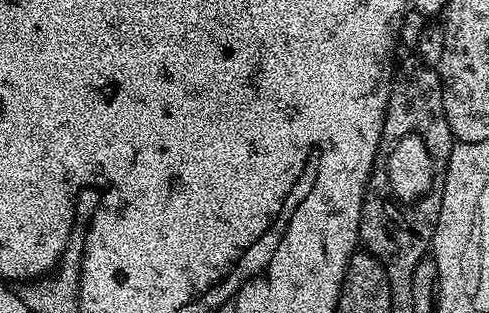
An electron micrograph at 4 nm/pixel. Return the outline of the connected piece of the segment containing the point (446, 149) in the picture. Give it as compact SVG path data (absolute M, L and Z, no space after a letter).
M417 59L406 61L403 65L401 62L394 70L394 80L390 83L390 98L382 128L382 140L386 143L395 143L410 134L422 137L435 166L446 166L454 150L456 138L444 111L442 78L439 77L435 66L425 65Z

